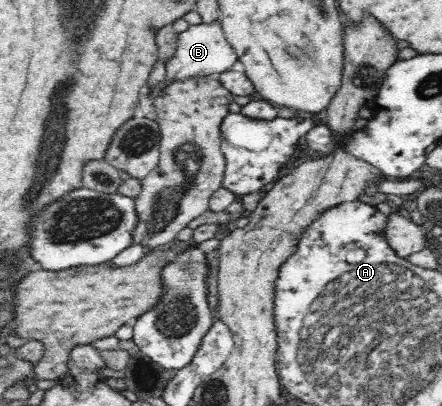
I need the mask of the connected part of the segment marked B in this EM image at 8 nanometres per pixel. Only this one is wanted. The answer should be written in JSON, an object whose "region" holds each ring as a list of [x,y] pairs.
{"region":[[[220,21],[213,24],[191,25],[187,30],[178,34],[177,47],[173,55],[165,63],[165,80],[159,84],[157,90],[151,90],[153,95],[161,95],[175,80],[187,80],[191,78],[201,78],[203,75],[218,76],[227,72],[238,58],[232,46],[225,38]]]}

